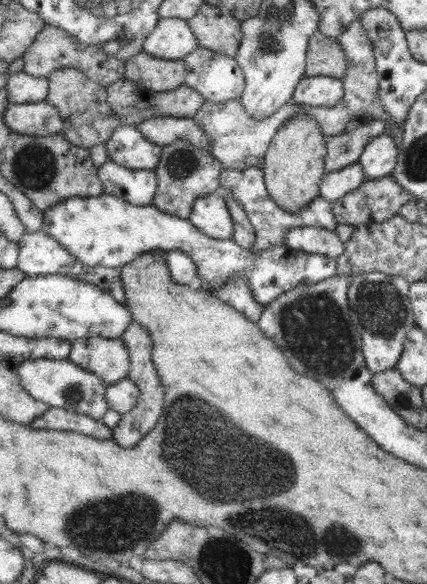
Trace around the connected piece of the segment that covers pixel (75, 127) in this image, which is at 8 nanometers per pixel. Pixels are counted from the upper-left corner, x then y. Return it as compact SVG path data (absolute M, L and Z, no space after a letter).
M74 68L53 71L47 77L48 96L45 101L54 105L63 122L61 133L70 143L84 149L105 144L111 133L121 126L118 117L107 102L107 91L98 82L92 81L84 72Z

